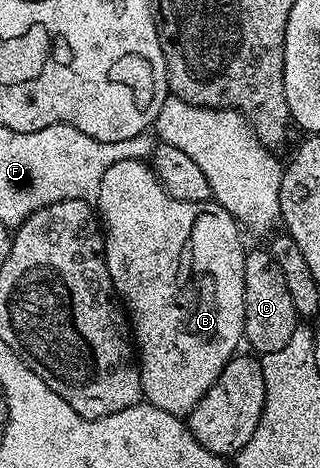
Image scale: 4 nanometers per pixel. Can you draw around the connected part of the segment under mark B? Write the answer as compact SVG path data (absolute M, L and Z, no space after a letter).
M141 159L116 161L116 165L112 165L112 169L108 169L108 173L104 173L98 190L96 211L100 216L101 226L104 228L106 264L110 280L114 286L114 293L118 296L132 328L132 339L136 344L138 372L145 402L150 403L156 409L164 409L164 413L172 413L179 417L189 416L191 409L200 401L200 397L204 397L204 393L208 393L208 389L212 389L212 385L216 381L216 377L220 377L224 365L228 365L228 361L234 358L244 343L244 261L246 260L246 251L244 246L242 247L241 237L238 236L240 224L228 213L228 209L224 209L216 202L193 203L172 197L154 176L153 166Z

